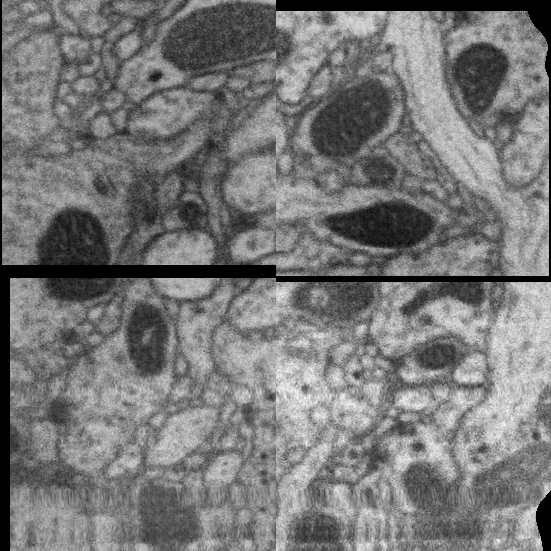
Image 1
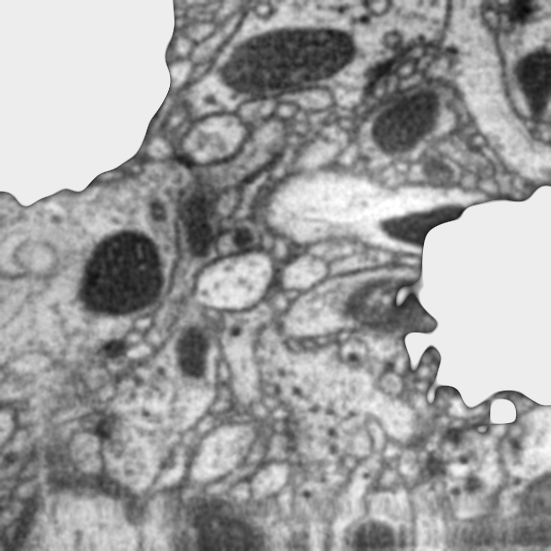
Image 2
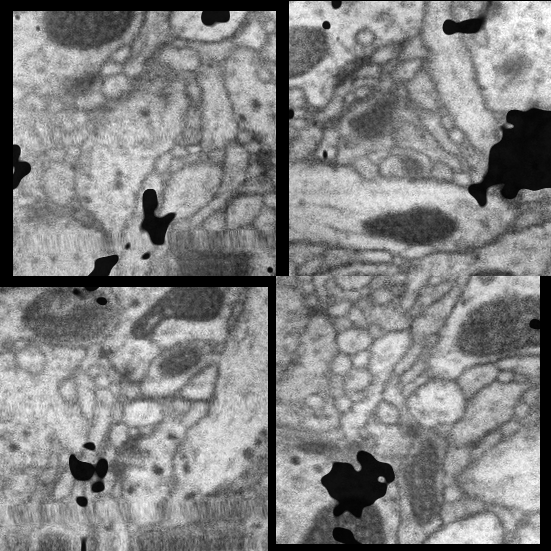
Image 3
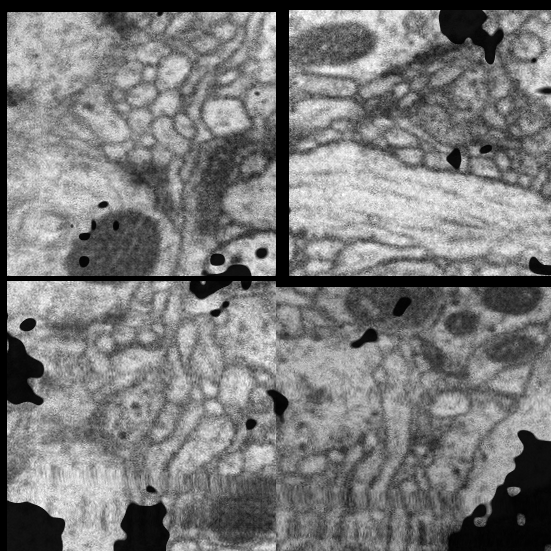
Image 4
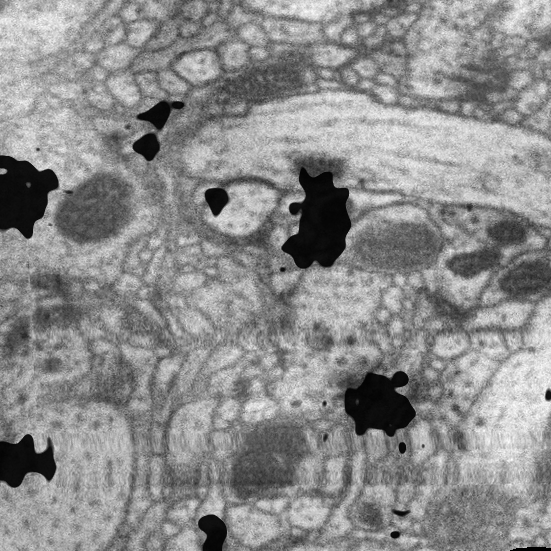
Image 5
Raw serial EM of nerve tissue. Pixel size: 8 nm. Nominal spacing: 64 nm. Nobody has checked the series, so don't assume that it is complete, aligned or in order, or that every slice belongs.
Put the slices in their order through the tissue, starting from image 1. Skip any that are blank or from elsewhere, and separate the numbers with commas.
1, 2, 3, 4, 5

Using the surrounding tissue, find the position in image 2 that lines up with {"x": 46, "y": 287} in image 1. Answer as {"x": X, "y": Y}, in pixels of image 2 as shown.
{"x": 92, "y": 299}

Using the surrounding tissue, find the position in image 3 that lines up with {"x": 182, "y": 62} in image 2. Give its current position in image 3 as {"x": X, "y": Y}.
{"x": 406, "y": 328}

